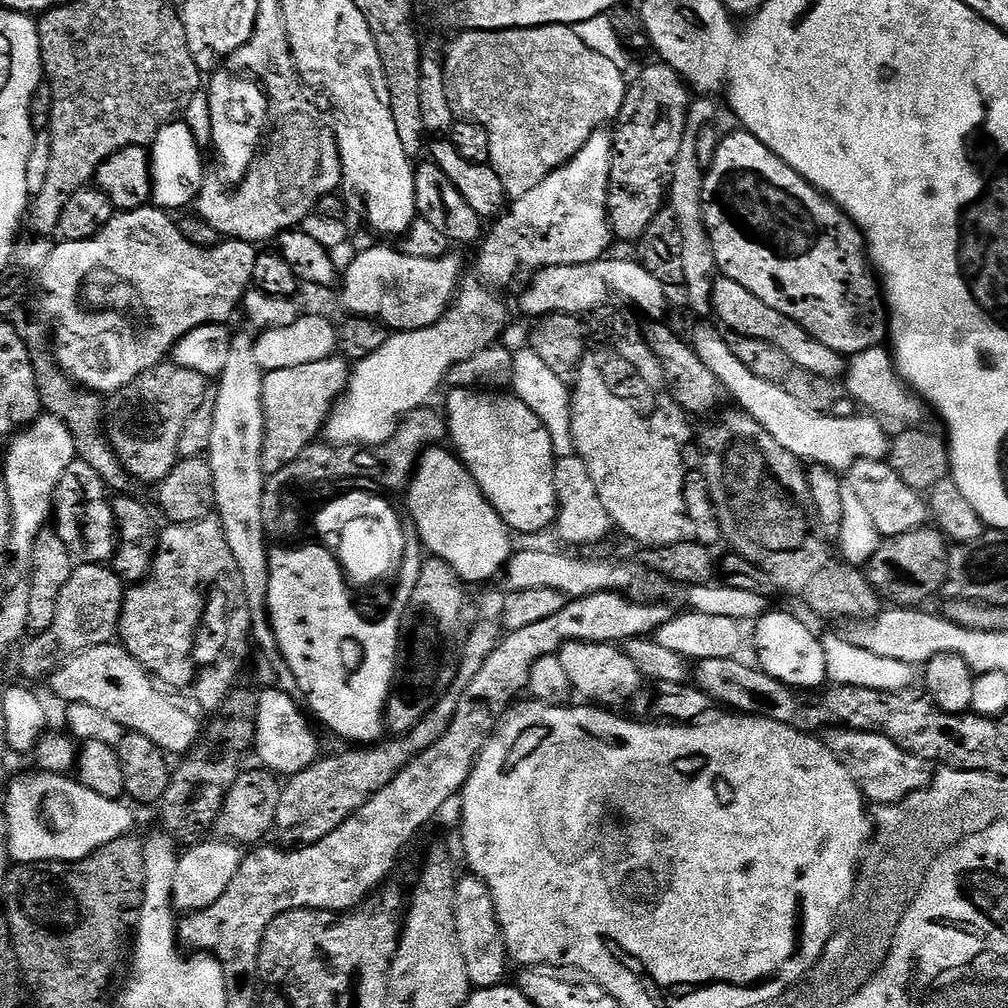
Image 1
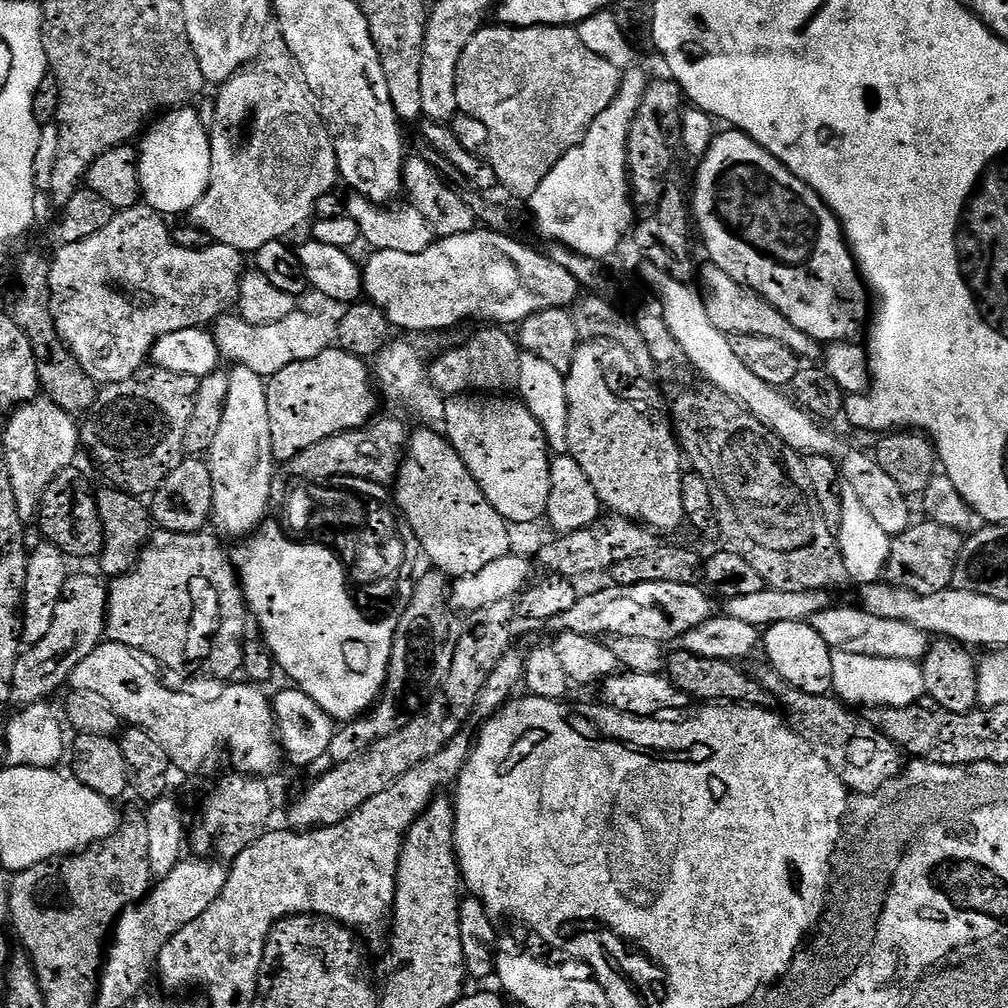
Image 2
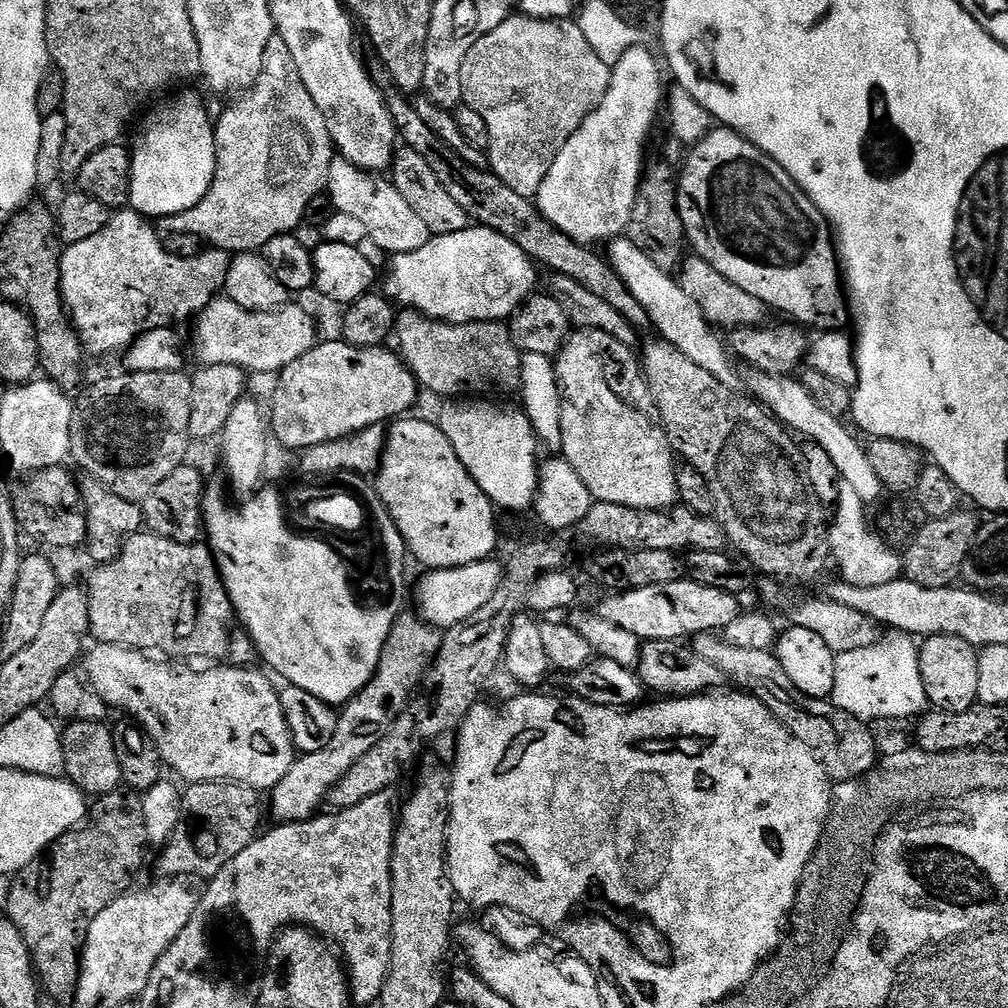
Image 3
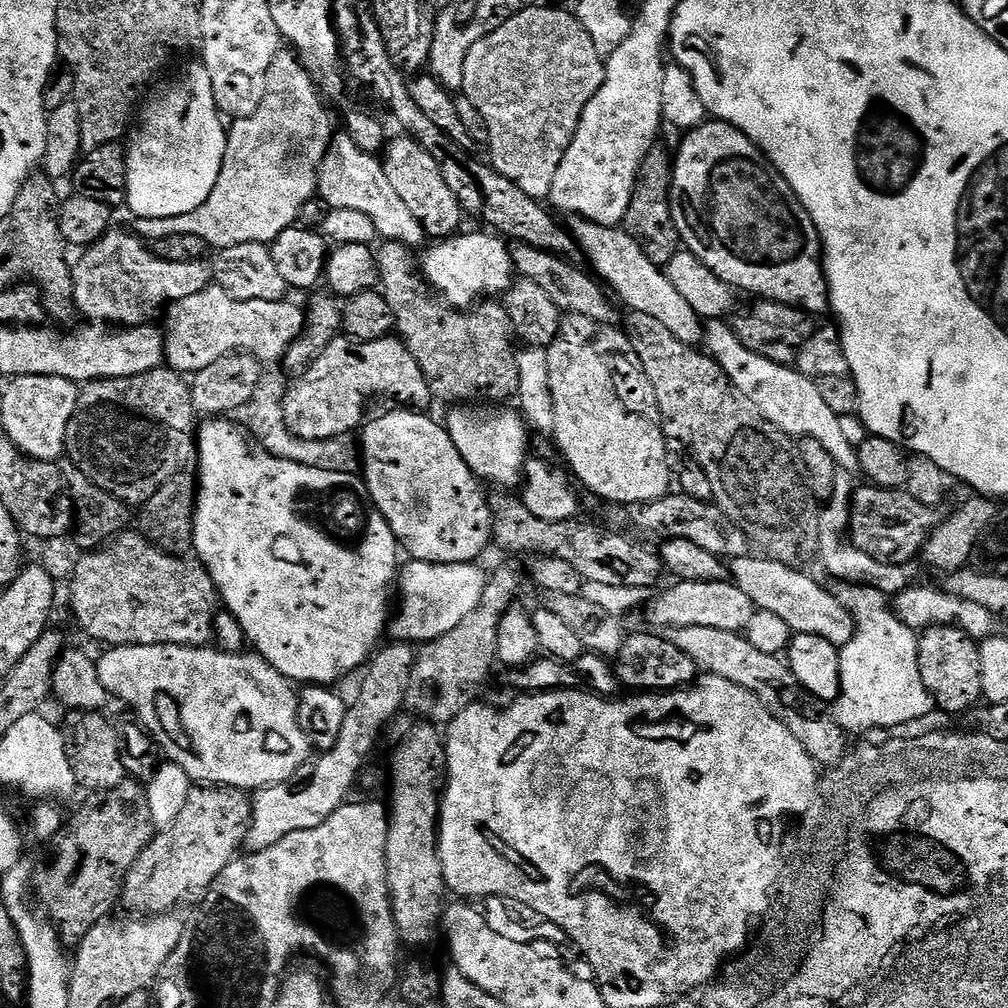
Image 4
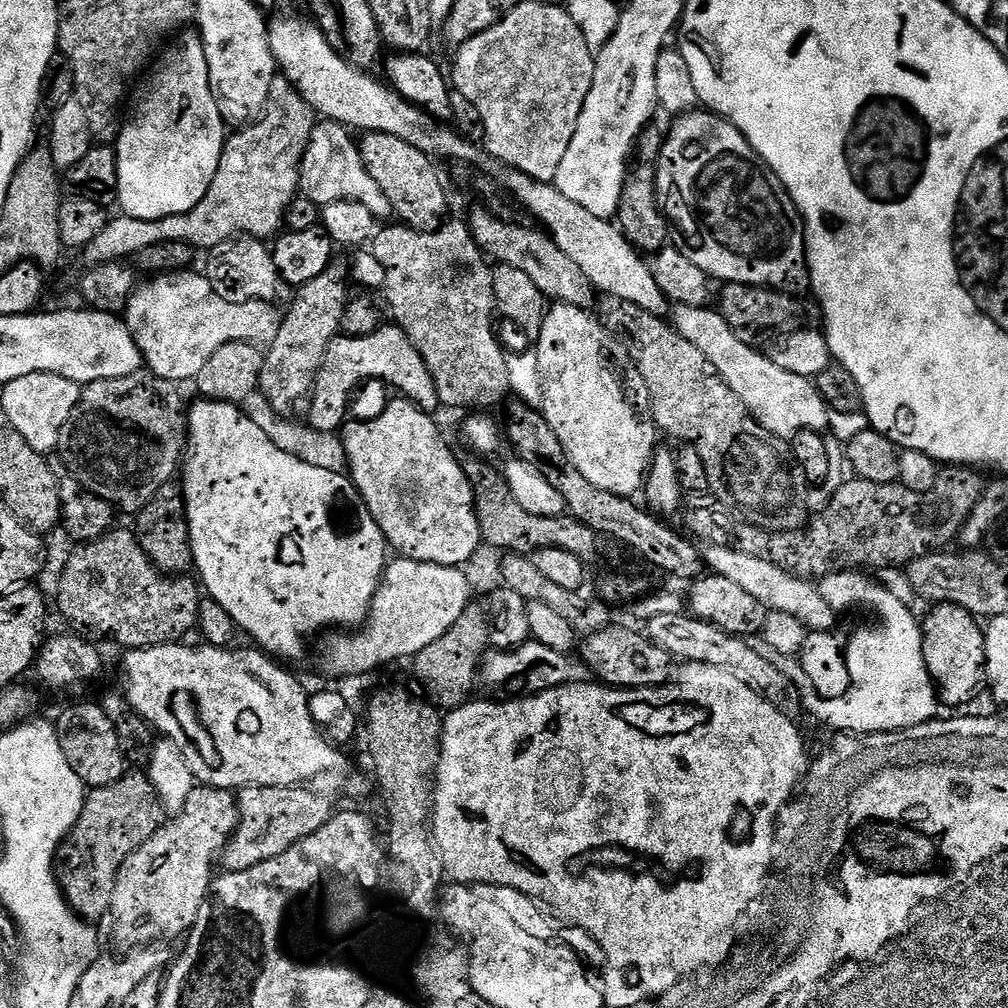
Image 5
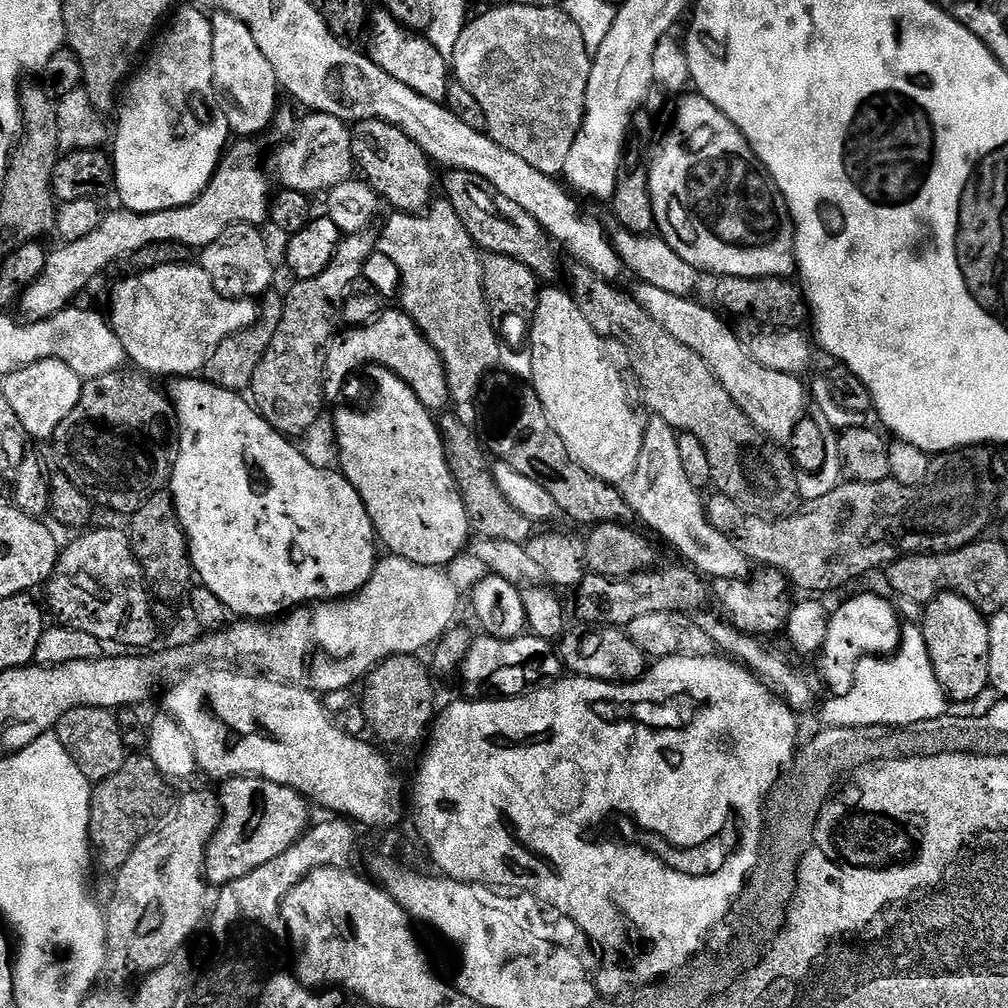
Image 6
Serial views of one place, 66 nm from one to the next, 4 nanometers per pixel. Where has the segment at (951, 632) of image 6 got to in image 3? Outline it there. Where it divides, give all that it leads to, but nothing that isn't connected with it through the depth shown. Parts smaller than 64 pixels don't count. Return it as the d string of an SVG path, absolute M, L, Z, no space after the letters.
M954 634L929 636L919 645L922 683L928 695L927 703L942 712L965 712L975 708L978 703L979 654L976 645L958 638Z

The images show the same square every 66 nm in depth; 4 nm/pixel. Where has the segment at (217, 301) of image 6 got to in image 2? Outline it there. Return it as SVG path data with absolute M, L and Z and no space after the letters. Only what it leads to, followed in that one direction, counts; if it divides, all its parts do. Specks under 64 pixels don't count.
M304 310L290 314L282 322L251 324L239 314L225 314L215 321L214 335L221 357L233 365L241 364L254 370L263 378L278 374L290 362L306 362L306 358L318 358L330 346L330 328L324 325L320 316L311 316Z

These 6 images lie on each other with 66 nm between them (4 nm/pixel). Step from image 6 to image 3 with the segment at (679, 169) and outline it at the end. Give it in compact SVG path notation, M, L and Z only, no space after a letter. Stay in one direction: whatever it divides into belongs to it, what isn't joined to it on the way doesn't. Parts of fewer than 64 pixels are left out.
M713 127L708 135L701 138L687 153L682 164L682 171L678 176L676 197L680 217L684 223L684 234L691 251L695 255L701 256L706 262L710 262L710 266L714 266L714 270L718 270L718 274L730 278L730 282L734 282L734 286L742 286L742 290L746 290L746 294L754 294L754 298L758 298L764 304L765 309L772 311L773 308L776 312L785 312L788 315L785 317L797 325L826 332L835 332L845 327L848 312L850 316L850 300L846 295L845 281L842 279L842 265L838 259L838 249L832 235L832 227L828 225L828 220L818 210L818 206L814 206L814 202L810 202L810 198L794 182L794 178L790 178L790 174L786 174L786 170L782 170L782 166L778 166L778 162L774 162L761 148L754 146L746 137L738 135L731 128Z

